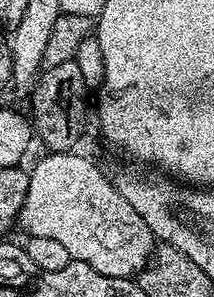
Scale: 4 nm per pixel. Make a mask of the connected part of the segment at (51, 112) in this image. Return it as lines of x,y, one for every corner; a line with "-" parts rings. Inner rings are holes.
74,60
63,61
63,65
45,67
37,77
37,85
31,92
33,98
33,115
31,122
38,140
46,143
53,153
69,153
81,139
85,131
85,94
82,70

